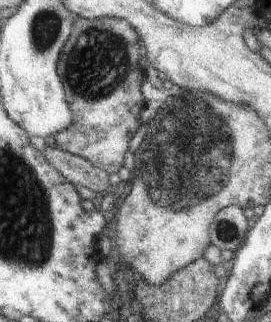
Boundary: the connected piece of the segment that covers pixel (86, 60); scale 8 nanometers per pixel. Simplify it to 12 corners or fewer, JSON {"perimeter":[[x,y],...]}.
{"perimeter":[[125,19],[74,20],[58,149],[116,173],[145,107]]}

